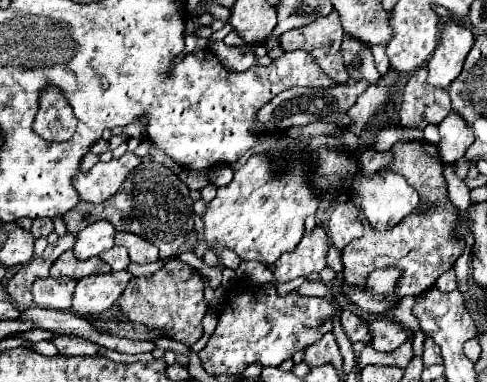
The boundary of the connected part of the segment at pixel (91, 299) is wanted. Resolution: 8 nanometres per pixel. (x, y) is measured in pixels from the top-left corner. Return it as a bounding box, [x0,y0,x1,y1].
[72,271,130,319]

